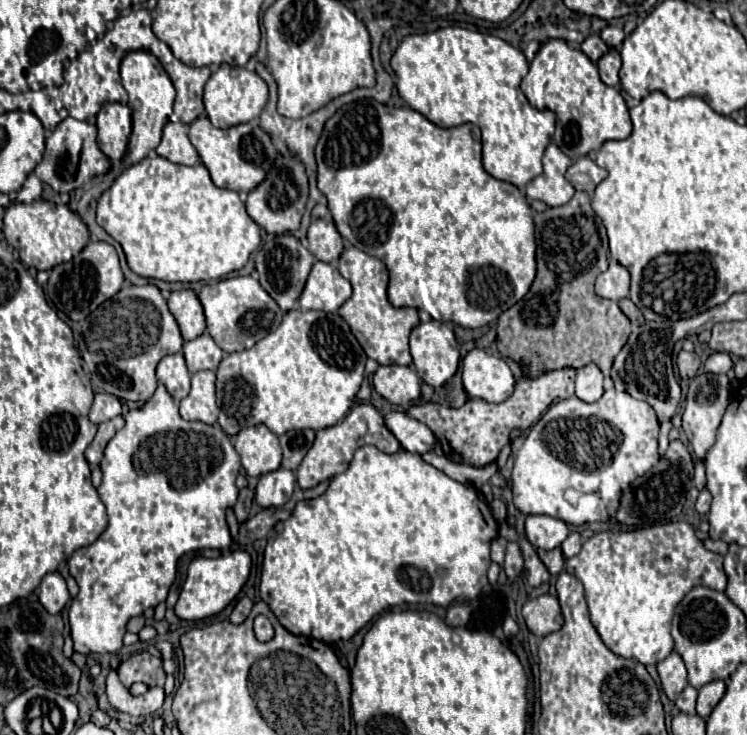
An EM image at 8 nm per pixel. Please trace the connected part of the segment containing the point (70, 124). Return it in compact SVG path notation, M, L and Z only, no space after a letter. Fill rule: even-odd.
M68 117L46 139L46 151L44 151L42 161L36 165L34 175L40 177L44 183L48 183L54 191L68 193L68 191L82 187L84 183L88 183L96 177L106 175L108 169L110 169L110 161L98 149L98 143L96 143L96 127L86 121L78 121L78 119Z

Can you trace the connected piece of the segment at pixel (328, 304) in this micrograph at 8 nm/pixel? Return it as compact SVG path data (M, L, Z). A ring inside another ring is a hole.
M316 261L304 291L298 299L301 311L338 311L338 307L352 295L352 285L348 279L344 279L336 267L324 261Z

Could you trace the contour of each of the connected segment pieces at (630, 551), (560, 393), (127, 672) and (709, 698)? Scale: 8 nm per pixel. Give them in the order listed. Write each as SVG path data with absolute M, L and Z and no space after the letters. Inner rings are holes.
M686 521L654 525L636 531L602 531L592 535L576 557L566 561L566 571L580 579L586 591L586 603L590 609L592 625L602 637L604 645L626 659L636 659L642 665L656 665L674 649L670 635L670 623L676 605L696 585L704 585L716 591L726 589L726 573L722 569L722 555L716 555L702 547L694 533L694 527Z
M564 367L560 371L546 371L538 377L530 377L526 371L522 371L522 377L514 385L514 393L502 401L500 405L488 403L482 399L468 399L462 407L442 407L438 403L414 403L406 409L408 417L414 417L418 421L424 421L434 433L440 445L450 445L450 451L460 457L466 465L472 467L484 467L498 459L504 445L510 443L510 433L514 429L520 429L526 433L534 423L540 421L544 411L550 407L554 399L568 399L574 395L574 377L576 369Z
M142 651L120 663L118 677L124 687L130 687L136 681L146 683L148 687L162 687L166 673L160 657L152 657L148 651Z
M712 681L708 685L704 685L702 689L698 689L698 703L696 703L696 713L706 719L710 715L710 711L718 705L718 701L722 699L726 691L724 681Z

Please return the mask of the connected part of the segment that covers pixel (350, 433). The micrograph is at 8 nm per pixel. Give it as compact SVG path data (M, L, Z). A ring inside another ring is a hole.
M358 403L342 419L342 423L336 423L332 427L316 431L314 445L310 447L310 451L302 459L300 467L296 469L298 485L302 489L310 489L310 487L318 485L320 481L330 479L334 473L346 471L346 467L348 467L350 459L352 459L354 449L358 449L362 445L376 445L384 453L396 453L398 451L398 439L388 431L388 427L384 425L384 415L372 403Z

